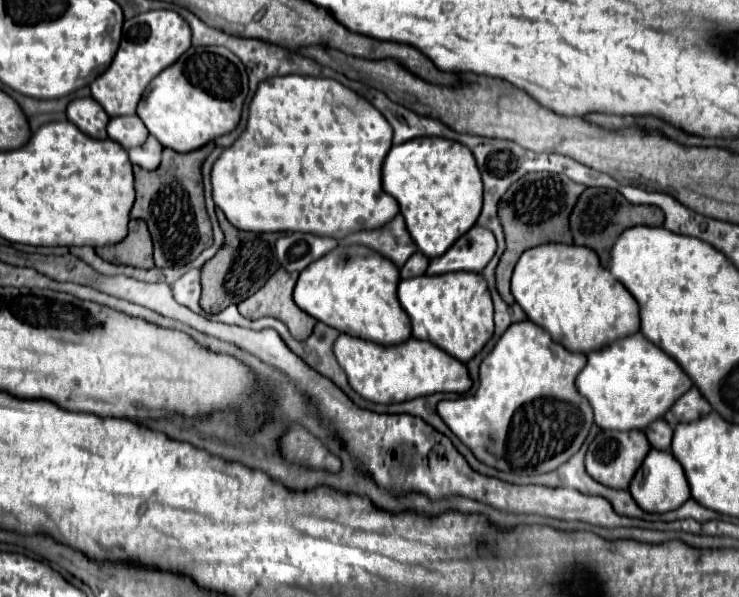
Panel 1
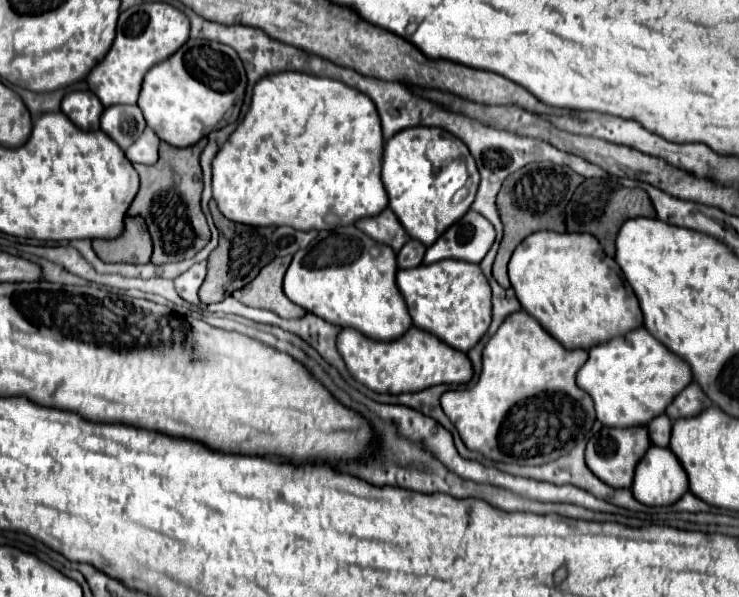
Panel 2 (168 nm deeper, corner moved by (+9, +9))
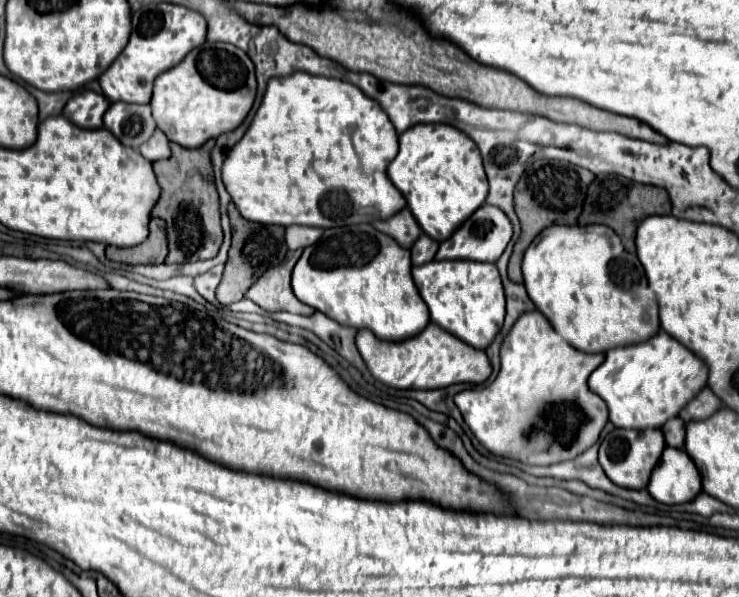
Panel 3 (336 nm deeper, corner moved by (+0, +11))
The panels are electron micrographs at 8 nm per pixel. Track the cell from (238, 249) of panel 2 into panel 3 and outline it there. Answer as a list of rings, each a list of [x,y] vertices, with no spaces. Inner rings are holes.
[[[230,202],[228,206],[228,216],[232,224],[232,246],[228,250],[228,262],[224,268],[224,276],[216,288],[216,300],[224,306],[244,298],[246,290],[272,266],[280,264],[284,254],[286,254],[286,242],[284,242],[284,228],[282,226],[264,226],[256,222],[244,220],[236,206]]]

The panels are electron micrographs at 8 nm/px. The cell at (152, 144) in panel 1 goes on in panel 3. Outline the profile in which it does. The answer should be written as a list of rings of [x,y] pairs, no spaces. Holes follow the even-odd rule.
[[[156,130],[152,134],[152,138],[148,142],[144,142],[138,152],[150,160],[150,162],[156,162],[156,160],[162,160],[162,158],[168,158],[170,156],[170,146],[168,146],[168,138],[164,136],[162,130]]]

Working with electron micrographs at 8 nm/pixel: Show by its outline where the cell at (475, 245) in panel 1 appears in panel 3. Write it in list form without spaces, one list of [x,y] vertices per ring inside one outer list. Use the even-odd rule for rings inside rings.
[[[482,204],[448,240],[440,244],[436,260],[464,258],[464,260],[476,260],[476,262],[496,262],[504,252],[506,244],[510,242],[510,238],[512,238],[512,224],[508,216],[496,206]]]

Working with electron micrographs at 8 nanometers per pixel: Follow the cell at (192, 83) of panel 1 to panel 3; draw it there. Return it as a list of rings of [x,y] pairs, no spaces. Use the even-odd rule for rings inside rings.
[[[204,42],[188,52],[180,64],[156,78],[150,106],[158,128],[168,140],[186,148],[198,148],[206,140],[238,128],[248,116],[254,98],[256,76],[248,54],[234,44]]]

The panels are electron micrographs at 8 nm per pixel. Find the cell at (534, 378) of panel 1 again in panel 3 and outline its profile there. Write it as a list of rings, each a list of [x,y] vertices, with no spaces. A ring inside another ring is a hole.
[[[538,310],[524,312],[500,346],[500,372],[496,380],[480,390],[464,390],[454,396],[454,404],[478,442],[496,456],[520,460],[524,464],[548,466],[572,460],[588,450],[608,422],[608,408],[600,396],[588,388],[588,376],[604,362],[604,354],[584,354],[572,348]]]

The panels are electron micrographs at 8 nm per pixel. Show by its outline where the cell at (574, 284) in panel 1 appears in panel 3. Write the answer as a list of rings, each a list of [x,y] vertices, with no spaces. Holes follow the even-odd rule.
[[[550,226],[542,230],[528,246],[522,262],[524,286],[536,308],[548,318],[552,328],[582,352],[606,352],[616,346],[628,346],[652,338],[660,330],[658,302],[648,294],[648,282],[638,258],[628,254],[608,226]]]

